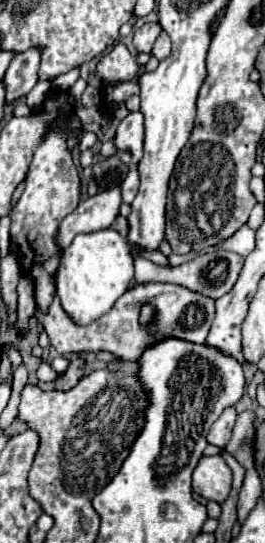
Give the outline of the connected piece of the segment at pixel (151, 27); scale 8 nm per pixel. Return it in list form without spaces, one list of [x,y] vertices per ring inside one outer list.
[[[143,23],[135,35],[133,35],[133,47],[137,53],[151,53],[151,47],[157,39],[157,35],[161,33],[161,25],[159,23]]]

